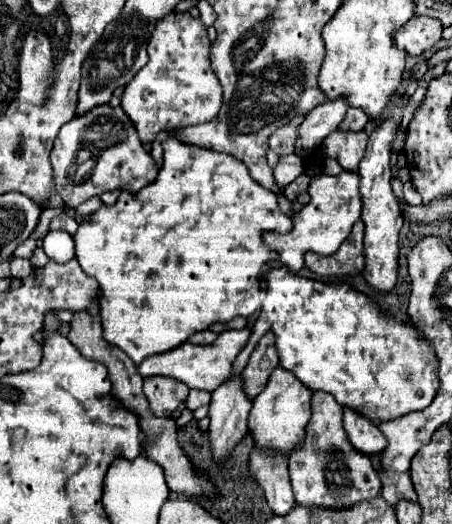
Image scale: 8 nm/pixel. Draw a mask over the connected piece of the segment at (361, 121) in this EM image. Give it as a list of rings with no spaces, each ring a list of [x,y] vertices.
[[[349,109],[345,119],[341,121],[339,129],[351,129],[351,131],[361,131],[369,123],[369,117],[363,113],[363,109]]]

